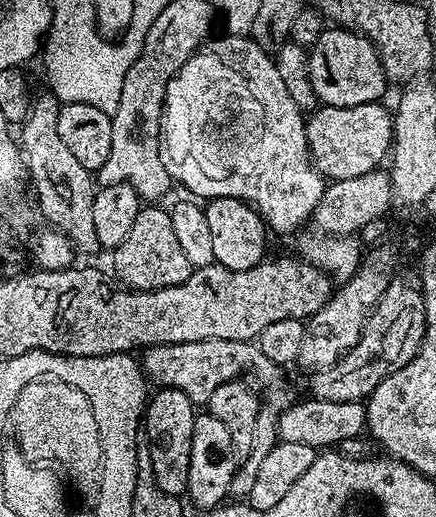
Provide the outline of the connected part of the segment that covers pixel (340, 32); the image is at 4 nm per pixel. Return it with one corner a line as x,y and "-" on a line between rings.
329,26
323,34
319,34
319,42
308,49
309,73
311,74
311,86
315,86
315,94
318,101
326,108
350,108
360,104
376,104
382,99
387,81
385,71
381,65
379,54
373,43
362,36
360,32
350,32
340,26

